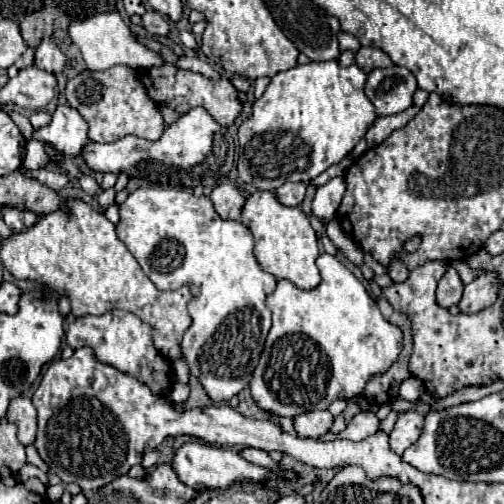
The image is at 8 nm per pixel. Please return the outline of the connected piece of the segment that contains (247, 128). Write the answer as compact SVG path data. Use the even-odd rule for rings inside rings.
M310 61L306 65L296 65L288 71L276 73L270 85L266 87L264 95L258 101L254 101L252 117L246 119L238 129L238 141L242 149L238 157L240 179L244 183L254 185L256 189L274 191L286 181L308 183L328 167L340 163L366 135L370 123L378 119L378 115L374 115L374 105L370 103L370 99L366 99L364 93L366 79L368 73L356 63L350 67L340 67L338 61L324 61L324 63Z

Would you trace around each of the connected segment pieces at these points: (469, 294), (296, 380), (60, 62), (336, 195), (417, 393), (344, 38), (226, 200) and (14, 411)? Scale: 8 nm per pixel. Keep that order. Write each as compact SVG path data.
M484 271L482 275L478 275L472 283L468 283L464 287L464 295L462 295L458 307L462 309L462 313L478 313L478 311L490 307L498 297L500 285L502 283L500 283L498 275L494 275L494 271Z
M322 253L316 259L316 265L322 275L322 283L316 289L302 291L294 283L280 279L274 293L266 299L266 305L272 311L272 329L268 333L258 367L254 369L250 389L252 399L262 409L272 411L280 417L294 419L296 415L314 409L328 409L328 405L336 399L362 395L366 383L374 375L386 371L386 367L390 367L390 363L398 359L402 349L402 329L384 319L366 287L342 261L338 261L334 255Z
M42 41L36 49L36 59L34 59L34 65L44 69L44 71L50 71L50 73L62 73L64 67L66 67L68 59L64 55L64 51L52 43L52 41Z
M340 177L318 187L314 201L312 201L312 213L324 223L332 221L336 217L344 191L346 191L346 185L344 185L344 179L340 179Z
M410 377L410 379L406 379L406 381L400 385L398 397L402 397L402 399L414 403L414 401L418 401L418 399L422 397L422 393L424 393L424 385L422 385L422 381Z
M340 33L338 35L338 39L340 39L340 49L342 51L346 51L346 49L350 49L350 51L358 51L360 49L360 43L358 43L358 39L354 37L354 35L350 35L350 33Z
M222 181L214 187L214 191L210 193L210 199L214 203L214 209L218 211L218 215L222 219L234 219L238 221L242 215L242 205L246 203L244 195L240 193L240 189L228 181Z
M14 397L8 407L8 421L18 427L18 439L22 445L34 443L36 437L36 407L28 397Z

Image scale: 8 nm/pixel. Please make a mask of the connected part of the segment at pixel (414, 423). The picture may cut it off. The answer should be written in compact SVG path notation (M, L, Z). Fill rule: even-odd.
M416 411L400 413L394 431L390 433L390 449L398 455L406 451L406 447L414 445L418 441L418 435L422 433L422 415Z

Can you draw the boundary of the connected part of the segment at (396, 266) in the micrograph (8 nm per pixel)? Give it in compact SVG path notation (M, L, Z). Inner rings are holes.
M397 258L393 259L391 264L388 266L388 275L393 282L404 282L408 278L409 274L410 270L407 266Z

